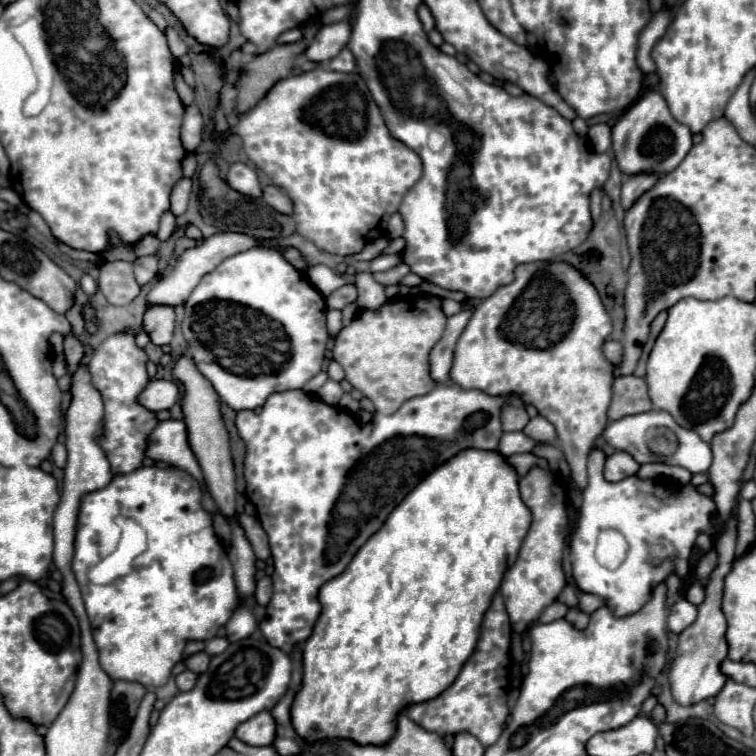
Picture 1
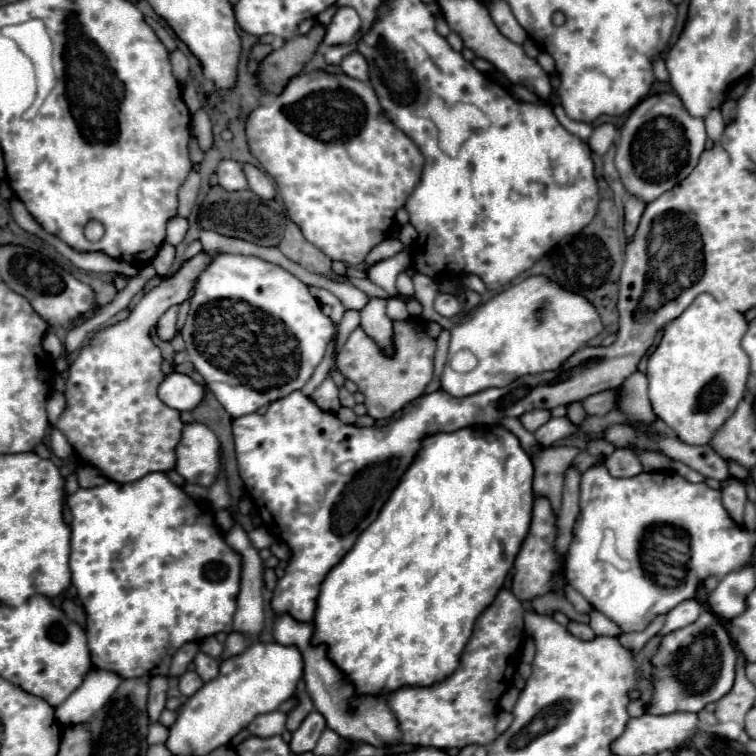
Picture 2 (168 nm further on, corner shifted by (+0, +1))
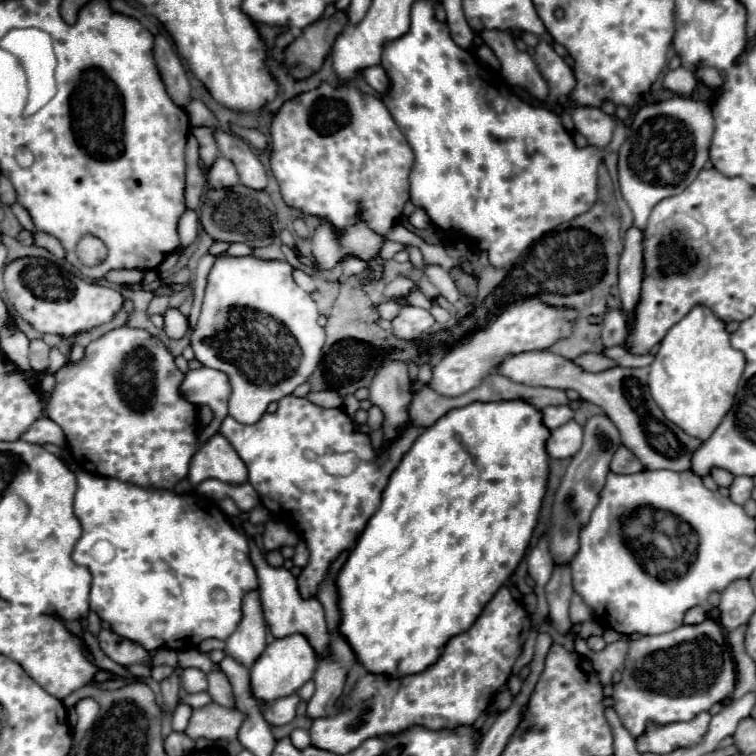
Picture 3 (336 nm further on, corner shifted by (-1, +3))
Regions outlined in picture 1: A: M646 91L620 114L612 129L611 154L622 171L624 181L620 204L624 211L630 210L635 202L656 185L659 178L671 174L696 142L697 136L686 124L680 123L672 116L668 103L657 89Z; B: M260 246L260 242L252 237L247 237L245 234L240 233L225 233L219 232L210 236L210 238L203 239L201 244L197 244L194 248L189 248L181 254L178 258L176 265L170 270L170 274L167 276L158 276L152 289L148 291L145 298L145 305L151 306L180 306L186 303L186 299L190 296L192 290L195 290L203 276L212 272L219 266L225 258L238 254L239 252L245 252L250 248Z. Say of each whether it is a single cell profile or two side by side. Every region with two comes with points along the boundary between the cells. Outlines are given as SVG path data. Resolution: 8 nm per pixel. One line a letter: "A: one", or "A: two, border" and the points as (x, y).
A: two, border (659, 177), (654, 173), (643, 172), (624, 178)
B: one

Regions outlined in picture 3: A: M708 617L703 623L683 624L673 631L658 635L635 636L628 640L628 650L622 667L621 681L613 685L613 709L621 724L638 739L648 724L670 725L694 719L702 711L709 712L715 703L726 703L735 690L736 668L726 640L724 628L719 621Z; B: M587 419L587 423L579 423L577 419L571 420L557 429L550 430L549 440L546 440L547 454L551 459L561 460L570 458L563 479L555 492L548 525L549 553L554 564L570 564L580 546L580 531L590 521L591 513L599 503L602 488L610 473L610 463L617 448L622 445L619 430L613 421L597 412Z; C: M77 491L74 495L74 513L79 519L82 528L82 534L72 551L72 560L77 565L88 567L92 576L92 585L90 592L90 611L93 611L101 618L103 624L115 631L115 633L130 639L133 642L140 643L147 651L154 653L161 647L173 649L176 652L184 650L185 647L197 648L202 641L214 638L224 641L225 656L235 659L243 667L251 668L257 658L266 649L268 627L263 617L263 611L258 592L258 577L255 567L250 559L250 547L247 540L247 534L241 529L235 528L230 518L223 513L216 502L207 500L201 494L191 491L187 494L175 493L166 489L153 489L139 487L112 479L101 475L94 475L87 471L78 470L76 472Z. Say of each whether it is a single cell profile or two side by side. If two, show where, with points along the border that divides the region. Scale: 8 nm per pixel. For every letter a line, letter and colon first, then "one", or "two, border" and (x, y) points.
A: one
B: two, border (583, 423), (581, 426), (582, 440), (580, 446), (578, 451), (570, 458)
C: two, border (257, 590), (250, 590), (242, 598), (240, 621), (225, 641)

